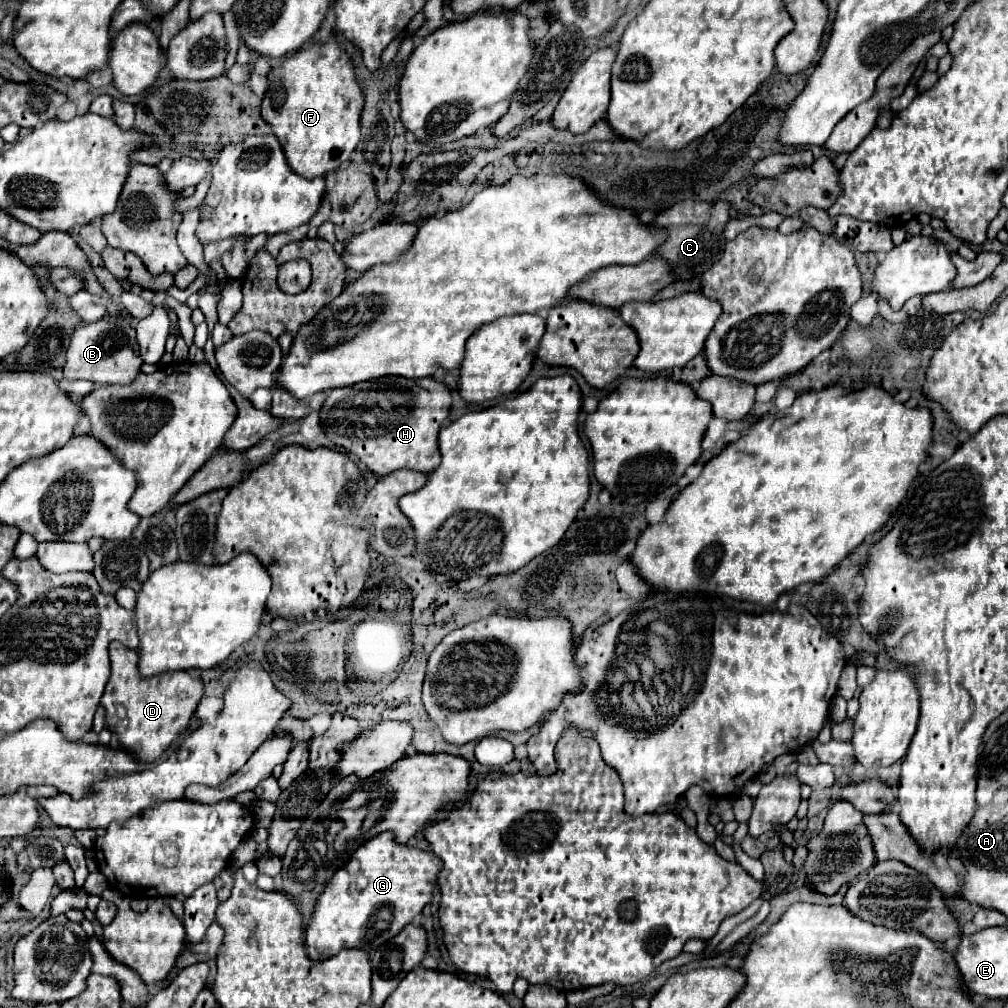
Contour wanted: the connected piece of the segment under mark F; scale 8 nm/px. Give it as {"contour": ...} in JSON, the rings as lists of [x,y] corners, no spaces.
{"contour":[[[331,37],[325,45],[319,47],[305,43],[303,49],[283,59],[283,65],[273,69],[267,77],[269,89],[263,97],[261,117],[273,127],[273,133],[283,147],[289,167],[297,175],[307,179],[315,179],[317,175],[335,171],[343,161],[349,159],[359,143],[359,117],[363,109],[363,91],[355,79],[355,69],[349,63],[349,57],[339,47],[337,39]]]}

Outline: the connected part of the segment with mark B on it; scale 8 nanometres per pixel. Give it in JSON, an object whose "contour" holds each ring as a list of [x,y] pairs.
{"contour":[[[107,319],[93,321],[93,323],[81,323],[71,337],[69,349],[65,353],[65,365],[63,375],[67,379],[85,379],[93,383],[107,383],[107,385],[129,385],[137,375],[141,367],[141,357],[135,355],[131,345],[119,347],[113,341],[113,325]]]}

